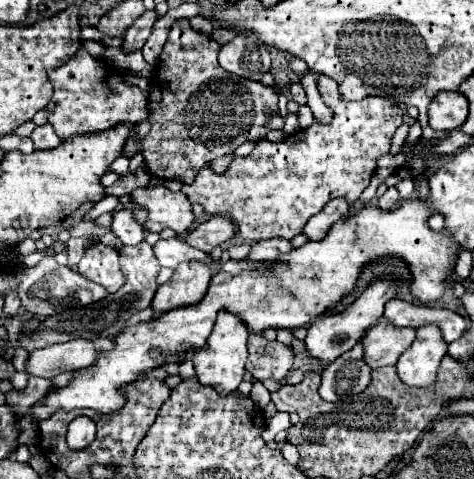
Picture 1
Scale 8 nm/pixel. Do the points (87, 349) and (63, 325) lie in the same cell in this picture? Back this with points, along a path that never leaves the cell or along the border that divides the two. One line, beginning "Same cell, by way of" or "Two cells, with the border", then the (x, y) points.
Two cells, with the border (27, 353), (42, 348), (47, 348), (52, 344), (64, 343), (68, 340), (93, 339), (93, 337), (115, 337)

